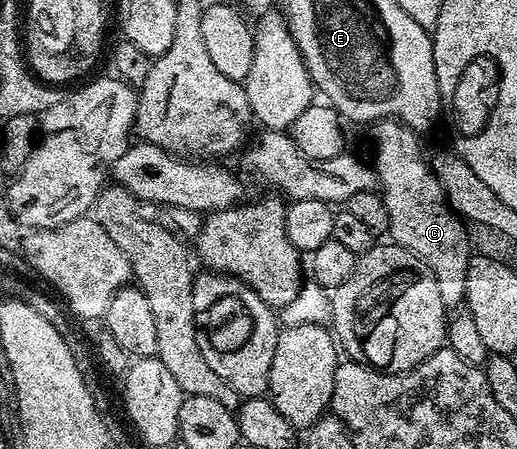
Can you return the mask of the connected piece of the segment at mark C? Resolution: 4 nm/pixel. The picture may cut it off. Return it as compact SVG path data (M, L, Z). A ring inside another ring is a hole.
M383 118L377 120L370 127L370 138L374 152L370 156L374 168L375 181L385 204L389 218L389 237L398 246L406 247L418 258L428 263L436 276L439 285L440 300L448 310L456 310L466 299L467 270L472 257L470 238L466 229L467 225L452 210L445 200L442 185L436 180L434 173L429 168L429 163L420 152L417 133L409 126L404 125L396 118Z

